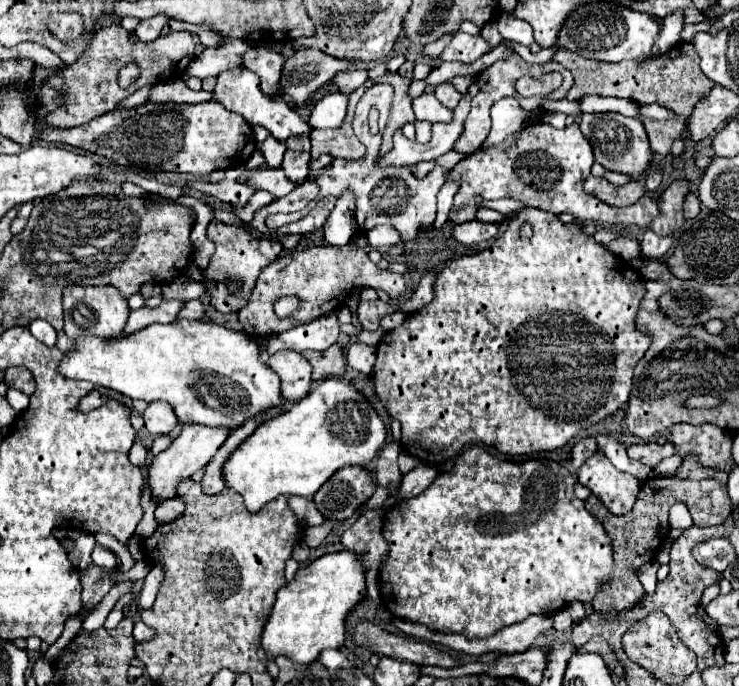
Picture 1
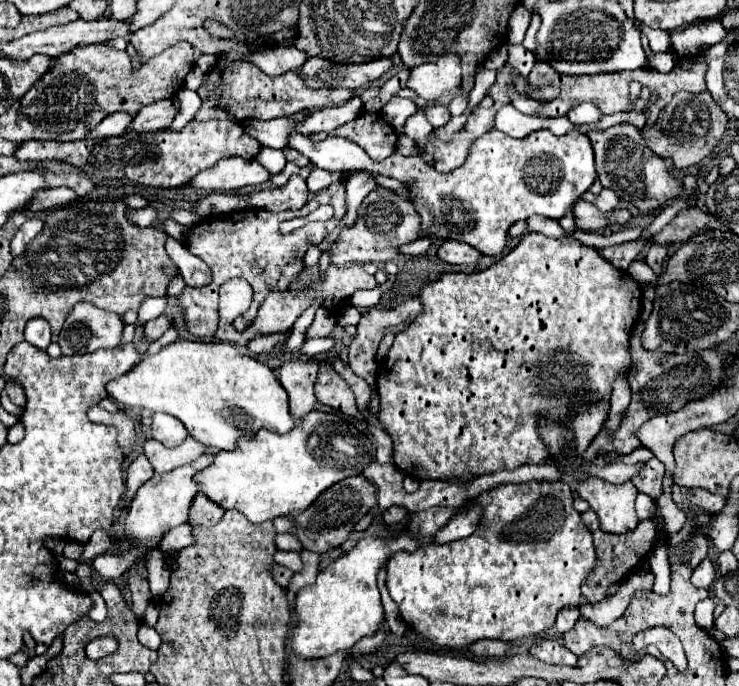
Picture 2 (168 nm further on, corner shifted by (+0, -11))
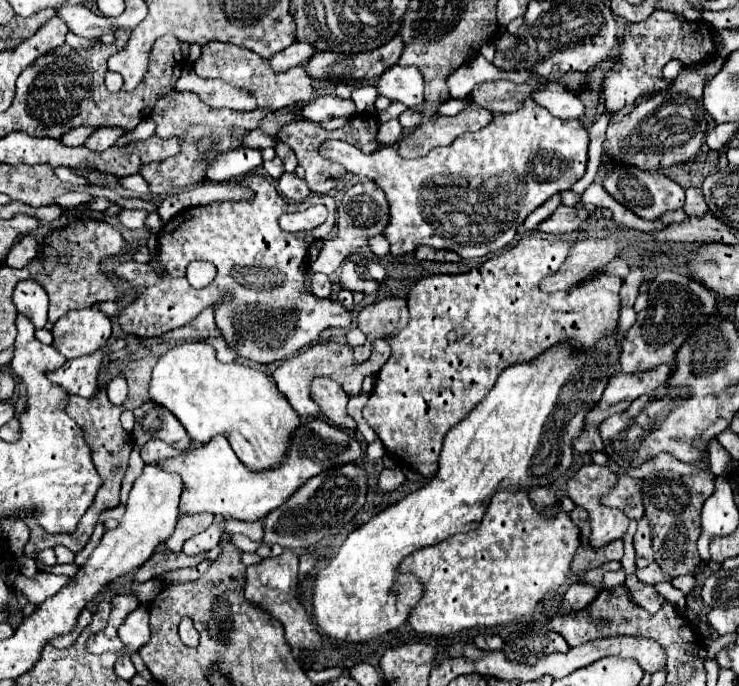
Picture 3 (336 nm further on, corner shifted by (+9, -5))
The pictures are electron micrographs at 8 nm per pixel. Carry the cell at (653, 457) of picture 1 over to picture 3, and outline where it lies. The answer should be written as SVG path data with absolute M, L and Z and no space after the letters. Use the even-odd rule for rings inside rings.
M619 475L617 485L611 493L607 493L601 503L607 507L615 507L623 511L629 519L639 521L643 517L643 501L641 501L641 479L635 479L631 475Z

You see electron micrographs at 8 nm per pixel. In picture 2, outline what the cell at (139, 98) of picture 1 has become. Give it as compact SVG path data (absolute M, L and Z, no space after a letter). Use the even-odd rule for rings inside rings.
M114 113L114 115L108 115L94 131L90 131L88 139L96 139L96 137L112 137L112 135L120 135L126 131L128 123L132 121L134 117L130 117L128 113Z

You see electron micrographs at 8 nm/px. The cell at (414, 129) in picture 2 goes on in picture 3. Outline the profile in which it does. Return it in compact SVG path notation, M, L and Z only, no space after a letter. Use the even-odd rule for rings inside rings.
M397 119L385 121L385 123L379 125L379 131L377 131L377 143L379 143L379 147L393 145L393 143L397 143L397 141L401 139L401 135L403 135L403 129L401 129L401 125L399 125Z

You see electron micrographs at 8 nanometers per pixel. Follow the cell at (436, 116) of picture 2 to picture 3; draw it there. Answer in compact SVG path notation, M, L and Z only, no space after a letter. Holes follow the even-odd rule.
M405 111L399 115L399 123L405 131L411 131L415 129L419 123L421 123L421 113L415 113L415 111Z

